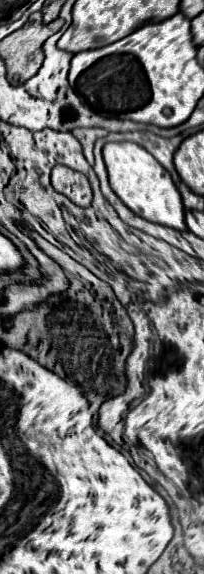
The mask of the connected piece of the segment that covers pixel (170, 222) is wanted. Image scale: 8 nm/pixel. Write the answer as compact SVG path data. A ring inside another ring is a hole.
M109 142L103 146L103 160L109 172L109 184L127 208L131 208L137 216L147 218L149 222L175 230L187 230L185 206L171 174L143 146L135 142Z

